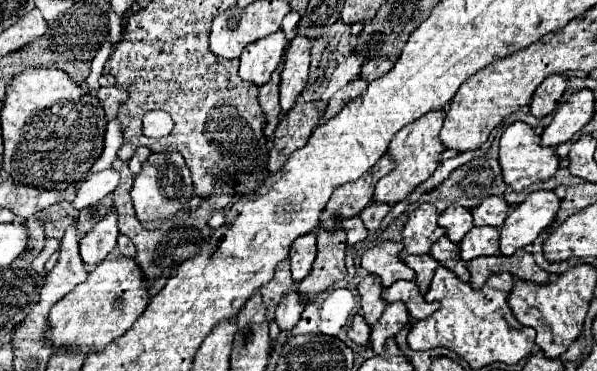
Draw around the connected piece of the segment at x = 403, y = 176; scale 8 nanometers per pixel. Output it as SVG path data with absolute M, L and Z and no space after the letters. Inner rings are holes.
M433 110L431 114L425 114L423 118L419 118L419 122L413 122L411 126L405 126L403 130L399 130L399 134L395 134L387 150L387 154L395 162L395 168L377 182L373 202L395 206L403 202L421 182L425 182L435 172L439 164L439 154L445 150L439 140L441 124L443 124L443 110Z

